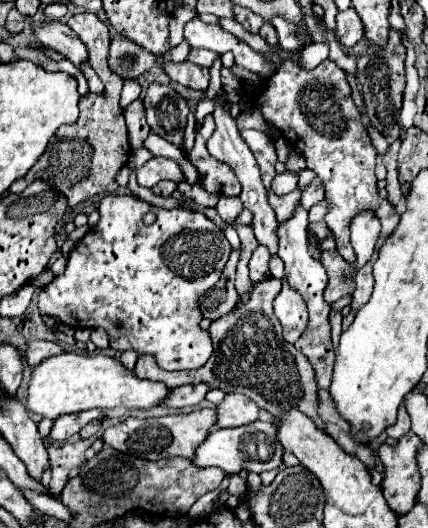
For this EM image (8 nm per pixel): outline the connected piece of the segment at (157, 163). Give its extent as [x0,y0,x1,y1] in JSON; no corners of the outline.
[138,156,184,188]

